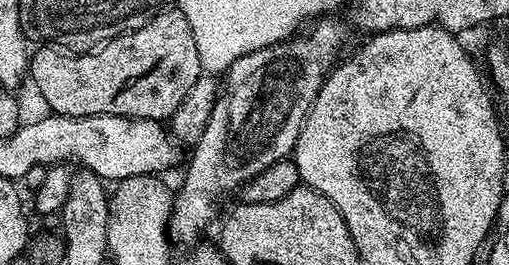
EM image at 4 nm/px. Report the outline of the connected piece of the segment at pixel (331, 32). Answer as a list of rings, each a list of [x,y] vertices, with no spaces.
[[[322,17],[304,33],[298,33],[293,38],[284,39],[270,47],[255,49],[255,53],[239,57],[228,71],[224,72],[223,90],[215,101],[215,109],[211,109],[207,129],[203,129],[203,137],[199,137],[199,141],[192,148],[193,156],[189,159],[185,180],[182,181],[181,188],[176,188],[173,196],[173,212],[169,218],[170,240],[182,243],[185,249],[192,248],[200,240],[197,238],[208,229],[209,222],[216,217],[217,210],[220,209],[221,202],[228,197],[229,191],[240,192],[246,183],[259,177],[259,173],[263,173],[267,165],[275,165],[275,161],[292,156],[293,146],[297,143],[301,127],[305,123],[305,114],[309,112],[309,106],[313,104],[319,89],[325,83],[326,75],[338,58],[337,50],[345,39],[344,25],[333,18],[337,17]]]

